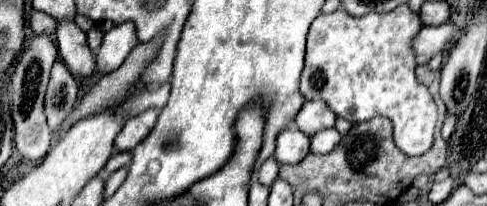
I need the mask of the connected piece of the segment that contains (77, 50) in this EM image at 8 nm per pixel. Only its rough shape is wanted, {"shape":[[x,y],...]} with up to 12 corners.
{"shape":[[57,21],[59,55],[79,77],[95,73],[85,31],[75,21]]}

